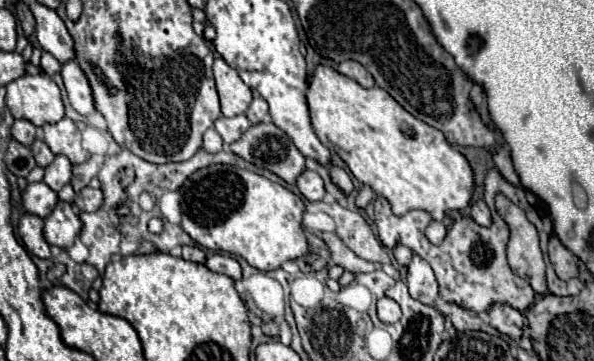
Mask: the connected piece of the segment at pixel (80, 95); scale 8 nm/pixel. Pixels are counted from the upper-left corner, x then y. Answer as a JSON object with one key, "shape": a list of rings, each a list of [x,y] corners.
{"shape":[[[64,62],[60,74],[62,74],[66,94],[68,94],[68,100],[70,100],[72,108],[82,116],[96,112],[90,84],[88,84],[82,68],[78,66],[78,62]]]}

